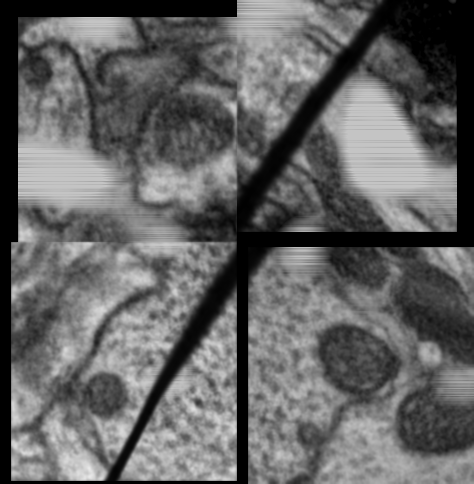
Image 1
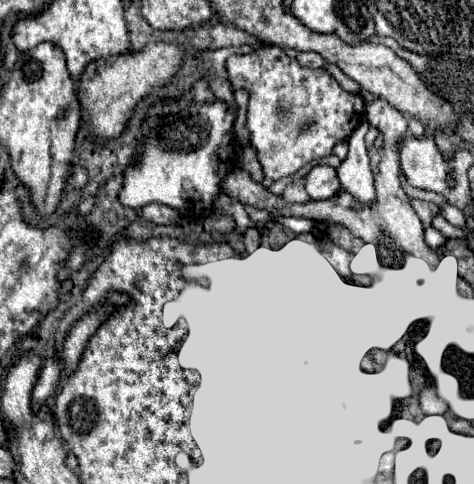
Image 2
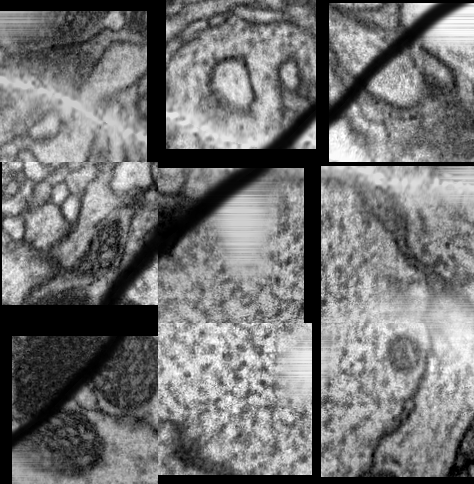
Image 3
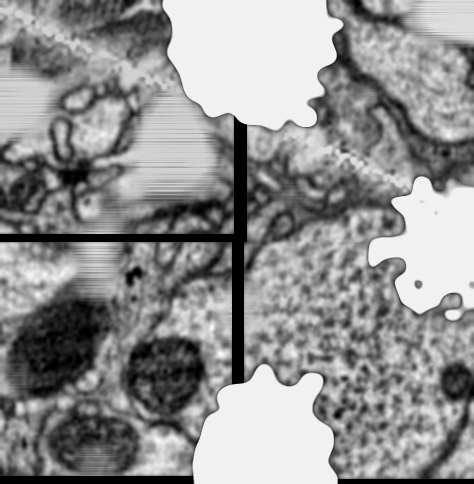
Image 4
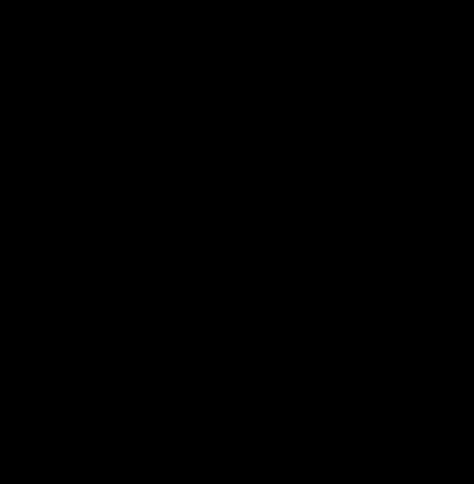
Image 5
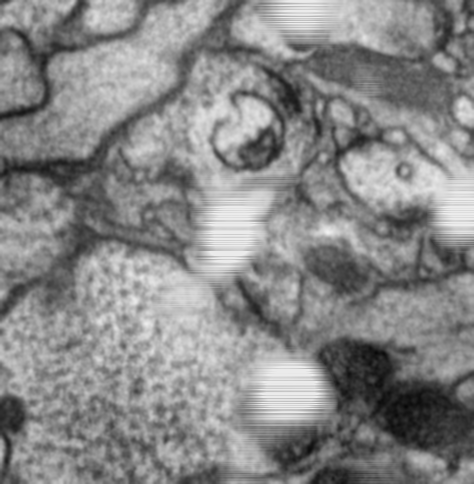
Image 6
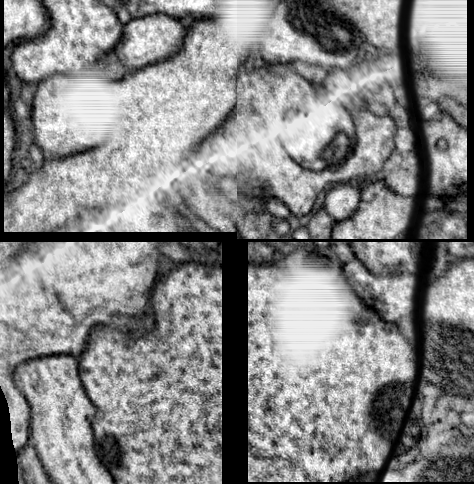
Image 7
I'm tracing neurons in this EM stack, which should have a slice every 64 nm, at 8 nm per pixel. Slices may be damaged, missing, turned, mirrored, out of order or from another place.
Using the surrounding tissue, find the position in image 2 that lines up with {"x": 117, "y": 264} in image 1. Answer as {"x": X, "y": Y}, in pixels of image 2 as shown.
{"x": 99, "y": 283}

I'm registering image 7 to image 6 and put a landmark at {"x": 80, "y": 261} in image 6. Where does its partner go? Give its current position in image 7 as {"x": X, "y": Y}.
{"x": 159, "y": 288}

